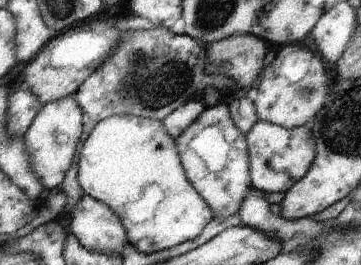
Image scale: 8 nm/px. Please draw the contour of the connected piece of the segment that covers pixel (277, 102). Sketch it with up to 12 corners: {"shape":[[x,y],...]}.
{"shape":[[281,48],[246,94],[259,121],[286,129],[309,126],[331,86],[311,58],[305,77],[279,76],[293,50]]}

